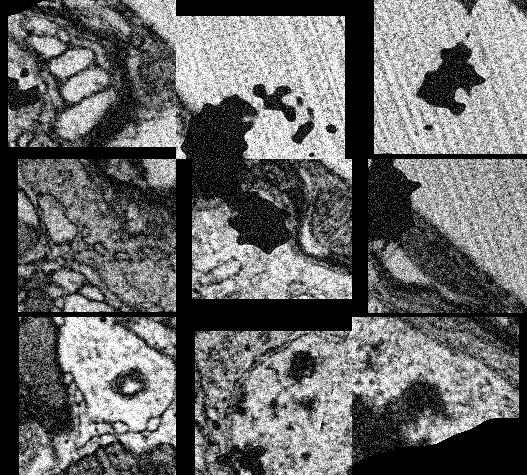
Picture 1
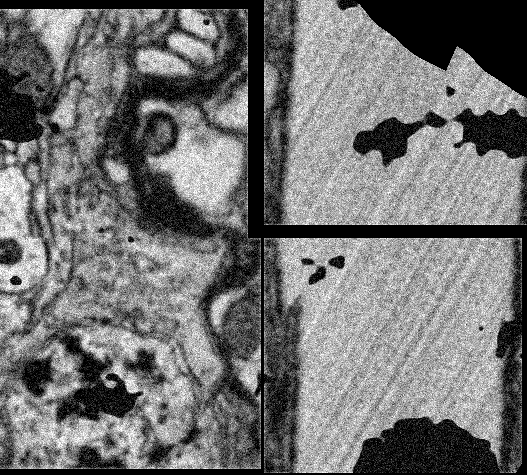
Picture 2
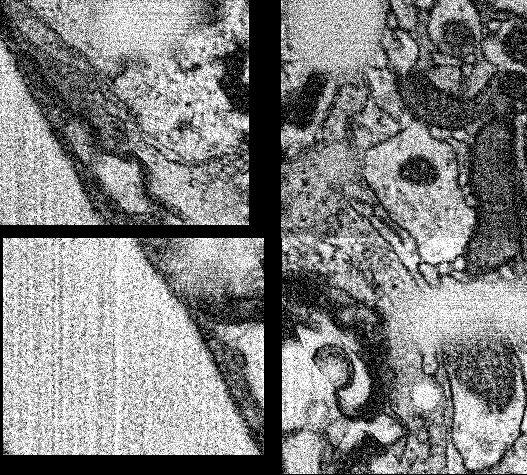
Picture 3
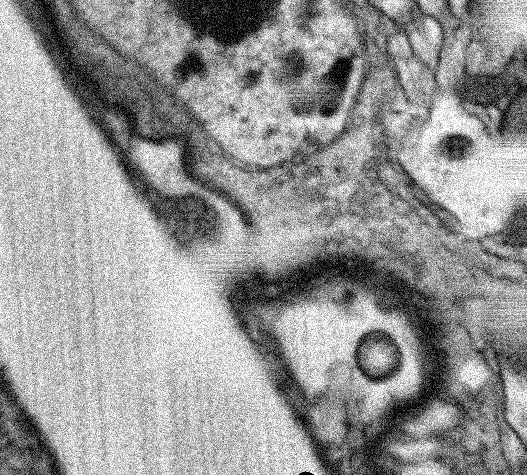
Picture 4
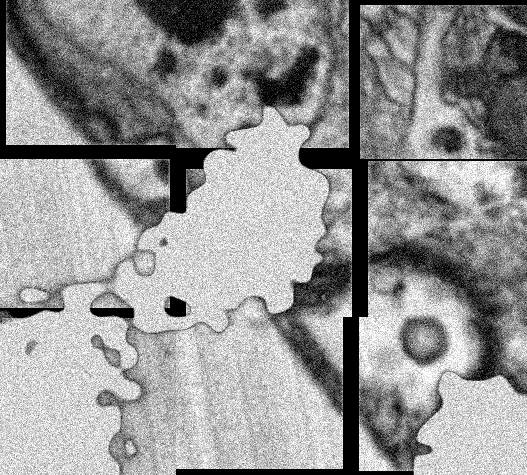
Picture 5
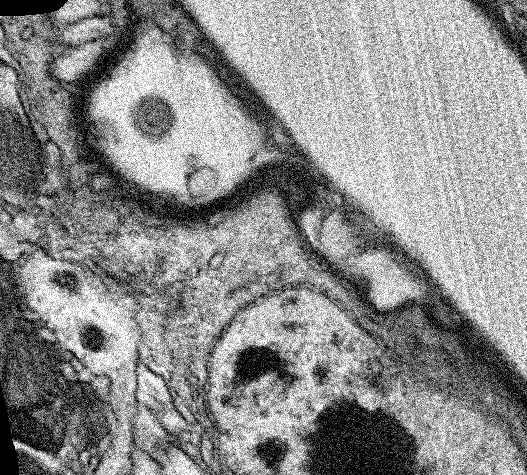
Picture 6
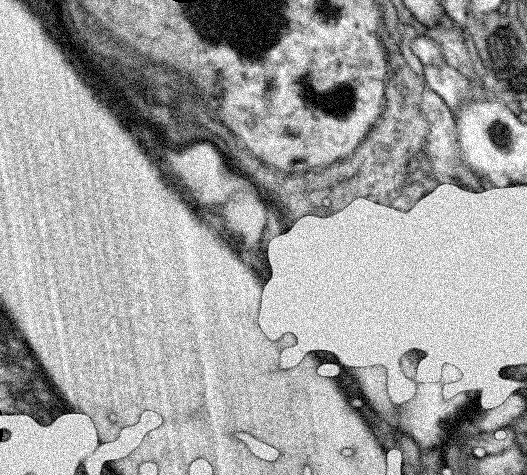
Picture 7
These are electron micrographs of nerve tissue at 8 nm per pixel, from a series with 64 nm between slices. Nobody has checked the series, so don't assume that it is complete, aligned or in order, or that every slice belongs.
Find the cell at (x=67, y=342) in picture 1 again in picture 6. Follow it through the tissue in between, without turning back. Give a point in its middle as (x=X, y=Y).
(x=96, y=325)

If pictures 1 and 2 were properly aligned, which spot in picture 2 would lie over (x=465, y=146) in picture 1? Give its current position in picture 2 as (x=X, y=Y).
(x=377, y=346)

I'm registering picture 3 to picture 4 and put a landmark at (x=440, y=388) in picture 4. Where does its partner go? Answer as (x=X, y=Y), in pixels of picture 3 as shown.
(x=391, y=408)

